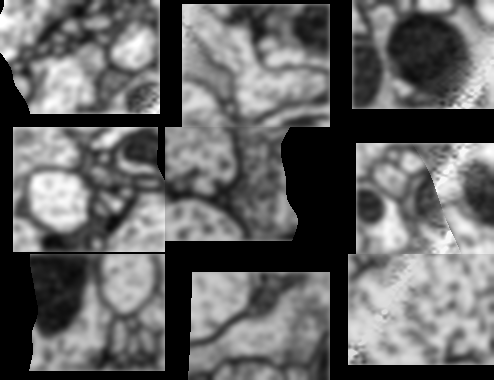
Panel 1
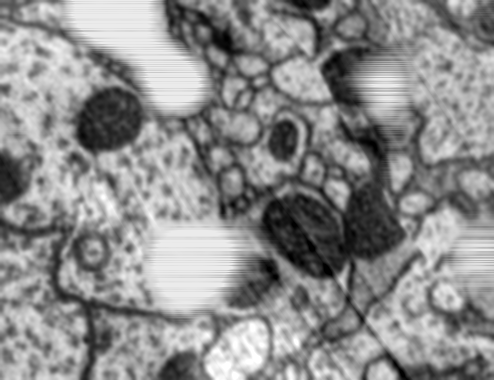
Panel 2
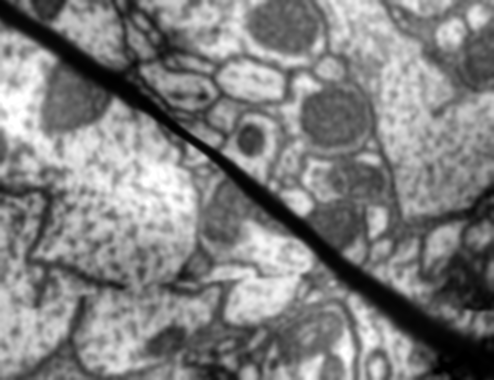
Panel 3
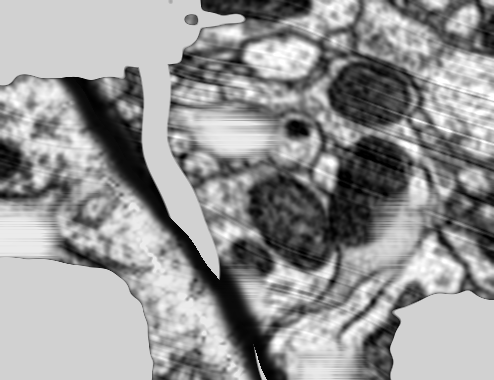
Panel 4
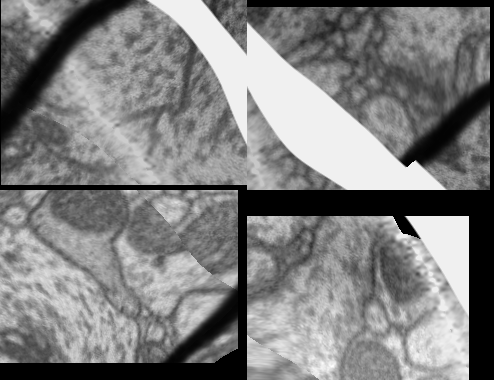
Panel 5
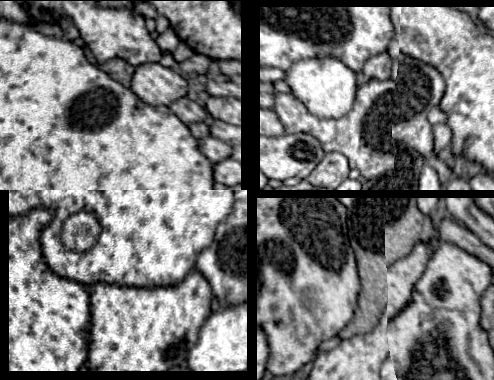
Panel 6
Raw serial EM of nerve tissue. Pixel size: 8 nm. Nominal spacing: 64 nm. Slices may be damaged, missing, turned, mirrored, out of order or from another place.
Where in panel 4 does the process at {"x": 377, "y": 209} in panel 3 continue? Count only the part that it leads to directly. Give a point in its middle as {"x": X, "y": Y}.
{"x": 419, "y": 191}

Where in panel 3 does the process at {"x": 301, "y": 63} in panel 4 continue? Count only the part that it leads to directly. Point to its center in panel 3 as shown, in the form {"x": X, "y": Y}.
{"x": 246, "y": 80}

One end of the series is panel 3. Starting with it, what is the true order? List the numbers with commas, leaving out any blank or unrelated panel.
3, 5, 2, 1, 6, 4

